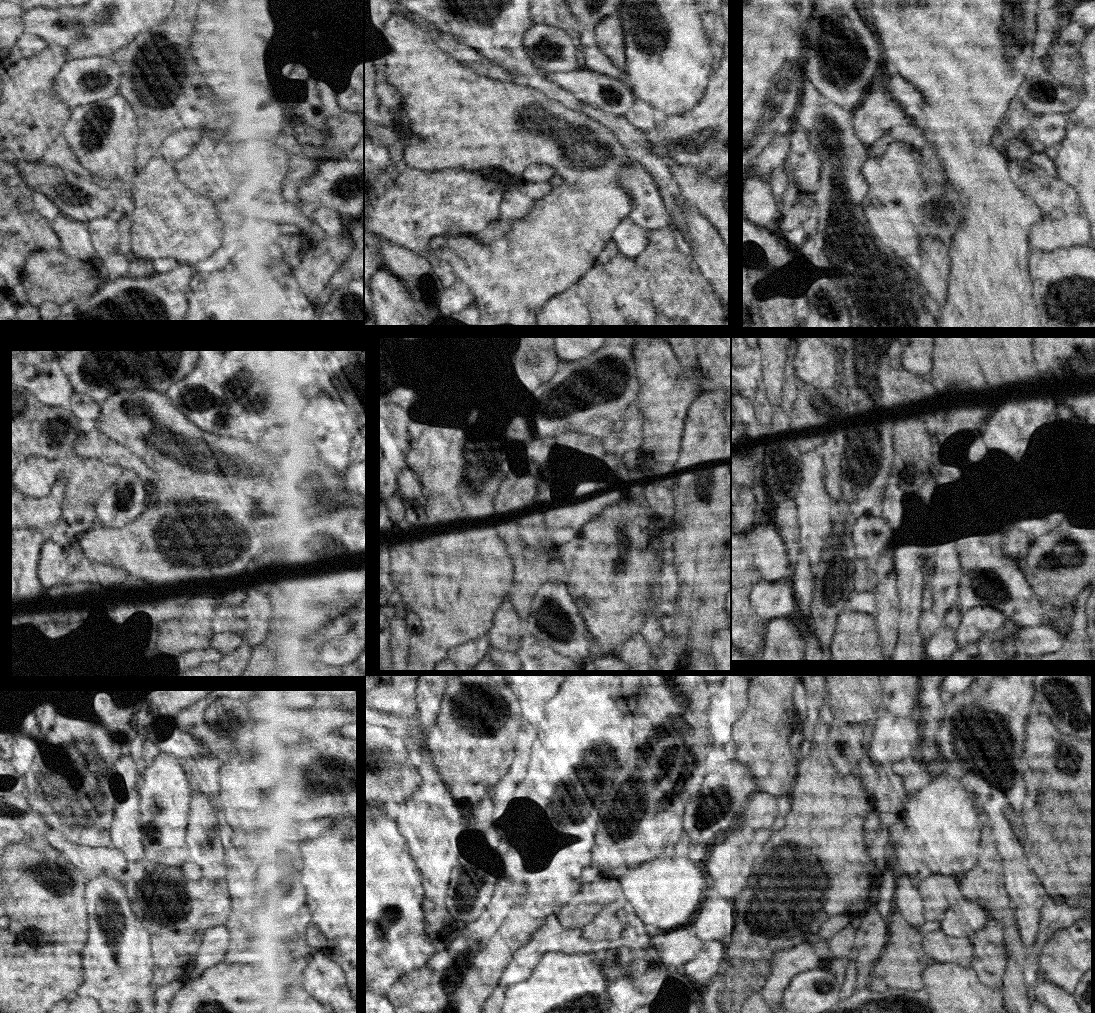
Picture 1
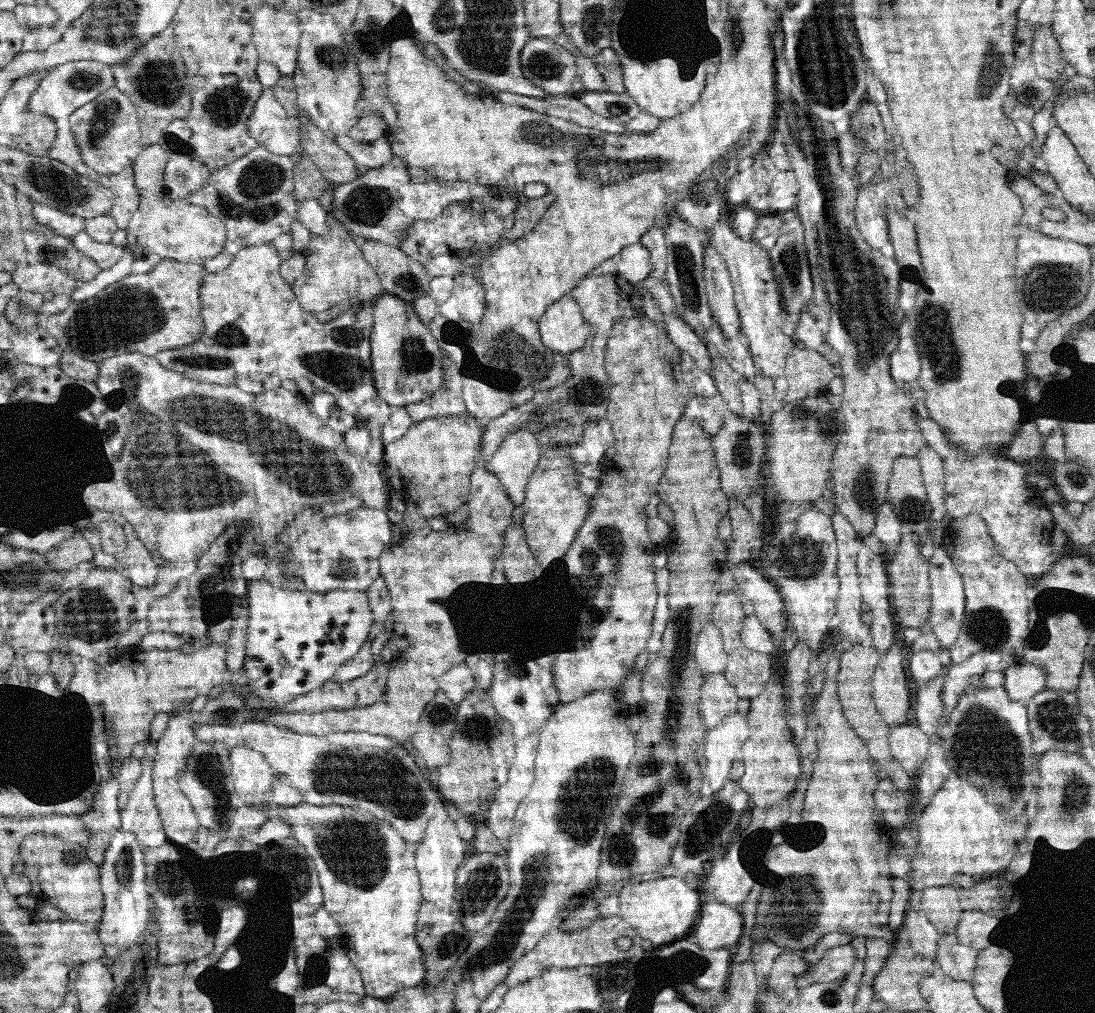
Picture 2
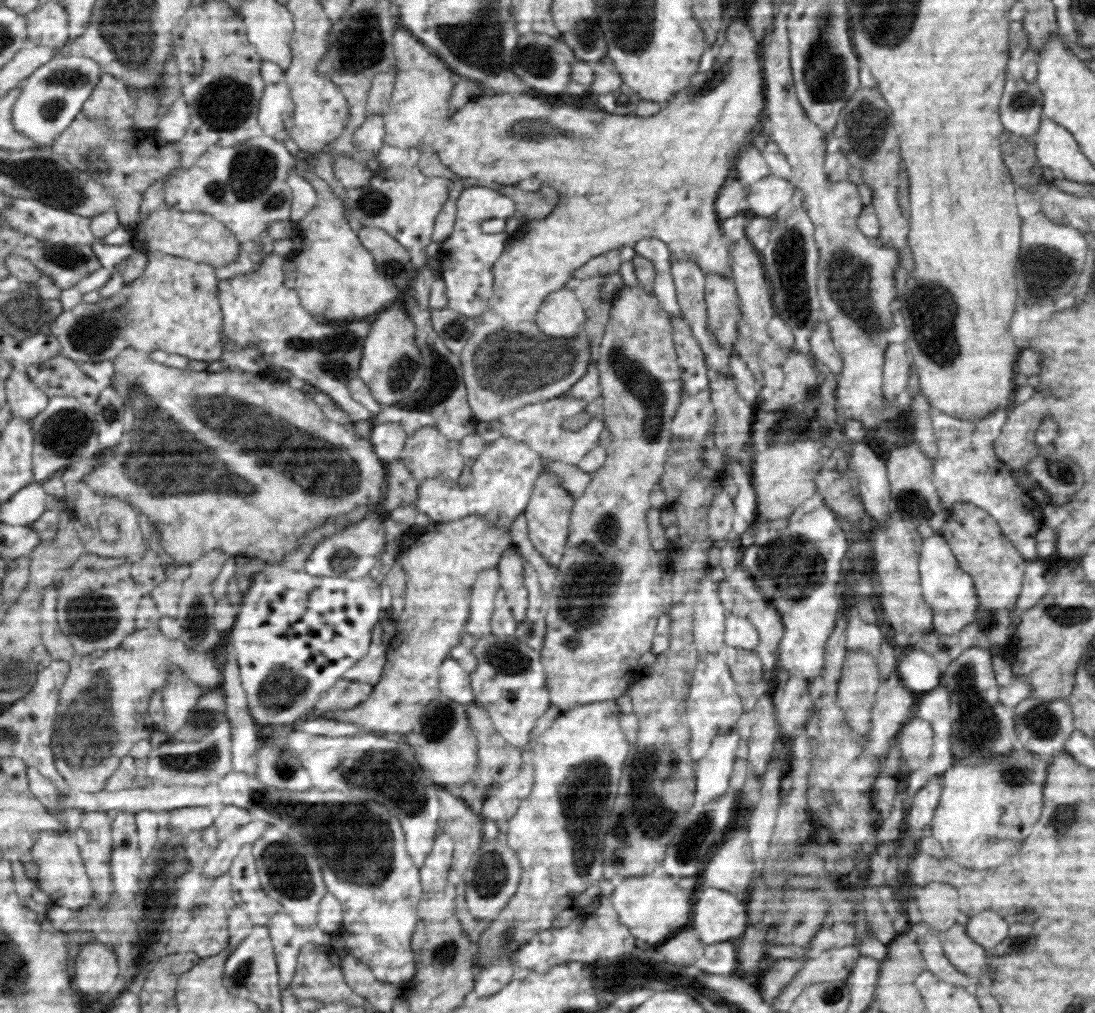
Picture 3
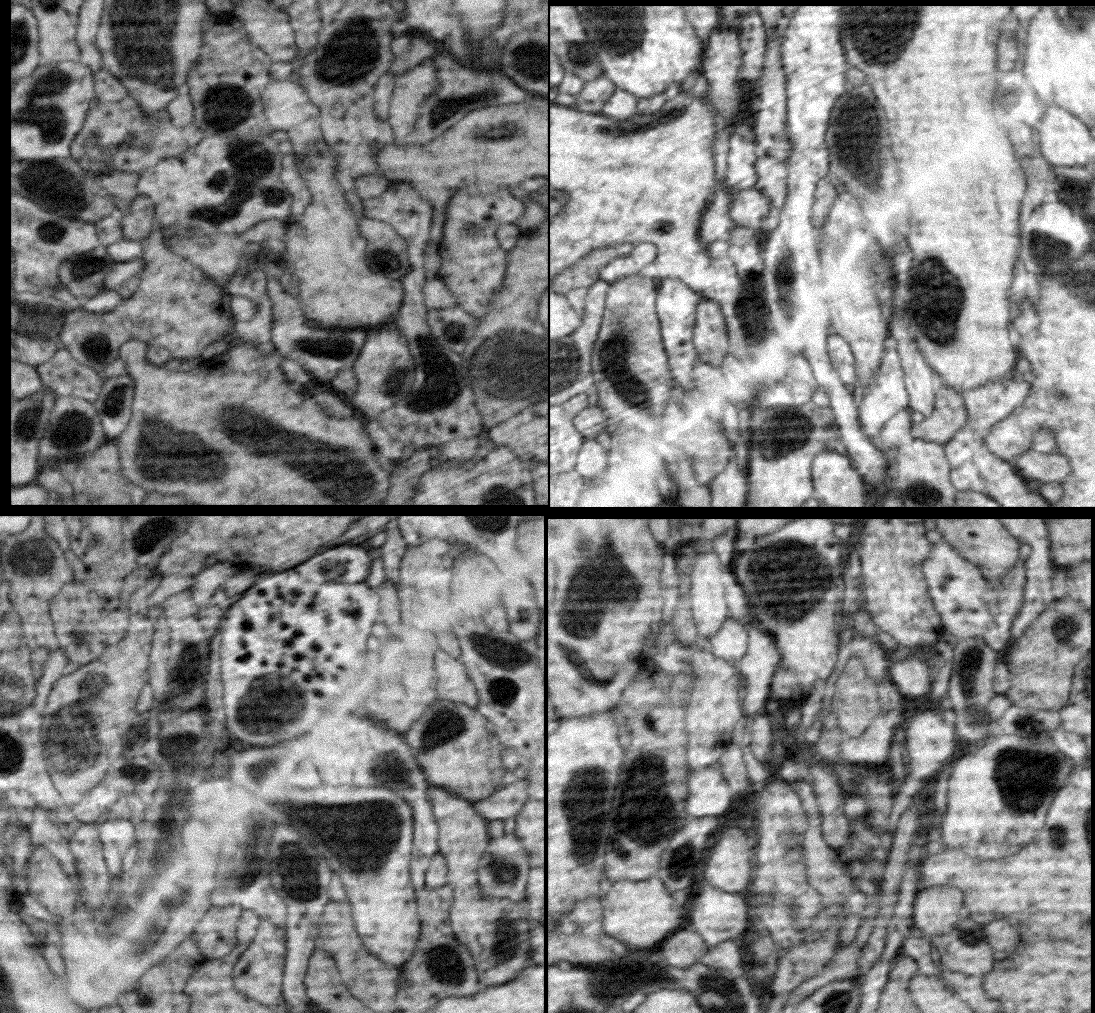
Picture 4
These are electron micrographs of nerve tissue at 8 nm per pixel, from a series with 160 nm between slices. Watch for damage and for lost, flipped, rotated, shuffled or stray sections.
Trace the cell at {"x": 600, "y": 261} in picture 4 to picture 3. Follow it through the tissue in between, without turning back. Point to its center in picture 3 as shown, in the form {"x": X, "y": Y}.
{"x": 605, "y": 264}

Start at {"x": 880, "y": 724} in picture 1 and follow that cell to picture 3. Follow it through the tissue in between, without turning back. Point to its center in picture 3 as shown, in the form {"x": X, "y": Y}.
{"x": 917, "y": 740}

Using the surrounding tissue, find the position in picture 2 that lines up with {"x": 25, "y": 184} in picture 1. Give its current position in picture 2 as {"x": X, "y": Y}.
{"x": 26, "y": 186}

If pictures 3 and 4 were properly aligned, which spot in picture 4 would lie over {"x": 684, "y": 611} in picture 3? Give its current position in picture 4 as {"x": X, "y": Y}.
{"x": 686, "y": 618}

